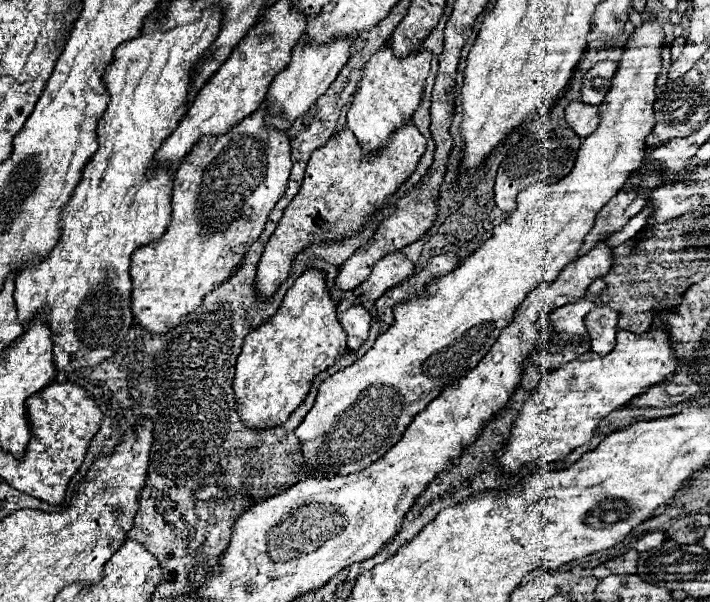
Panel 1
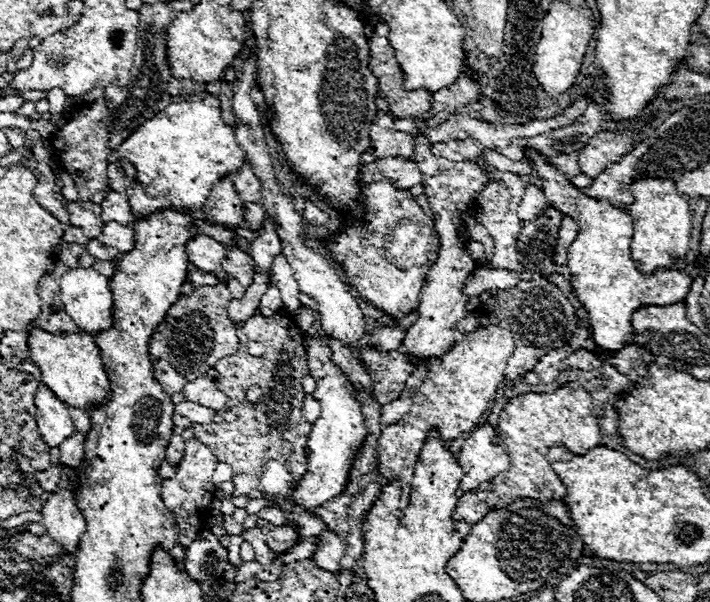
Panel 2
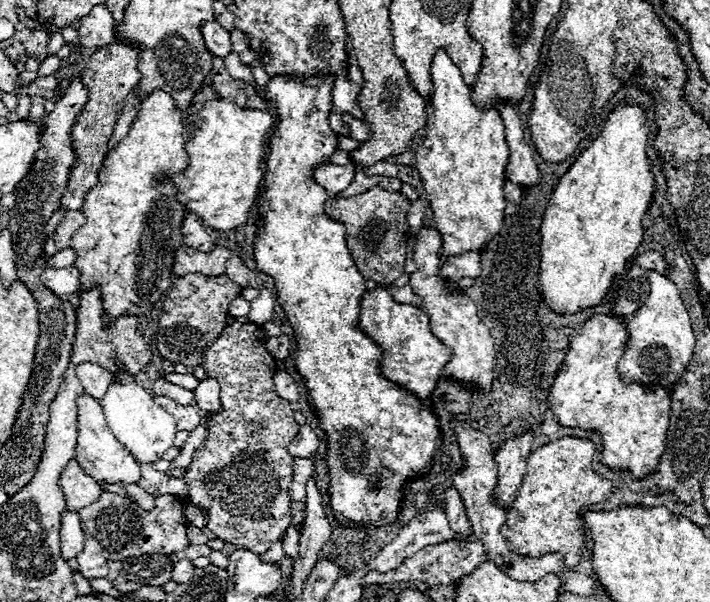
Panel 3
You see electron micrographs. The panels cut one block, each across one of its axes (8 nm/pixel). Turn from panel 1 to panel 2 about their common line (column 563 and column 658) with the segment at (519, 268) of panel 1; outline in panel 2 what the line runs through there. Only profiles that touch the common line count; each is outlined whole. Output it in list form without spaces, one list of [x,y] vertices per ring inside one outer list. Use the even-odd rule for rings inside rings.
[[[638,178],[632,182],[634,202],[628,206],[628,214],[634,218],[632,236],[632,258],[636,268],[648,276],[658,268],[672,268],[674,258],[688,254],[690,232],[692,232],[692,212],[682,194],[678,194],[672,180],[660,178]]]

